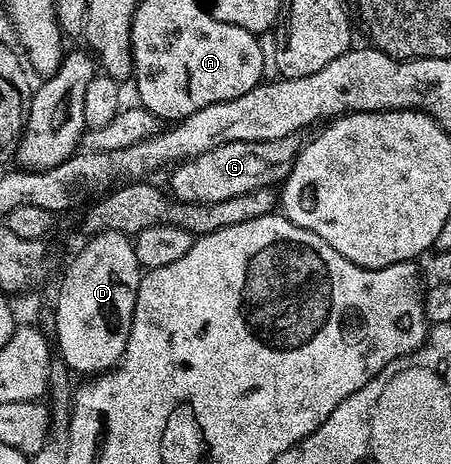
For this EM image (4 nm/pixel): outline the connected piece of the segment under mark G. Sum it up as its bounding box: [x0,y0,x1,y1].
[170,135,301,205]

